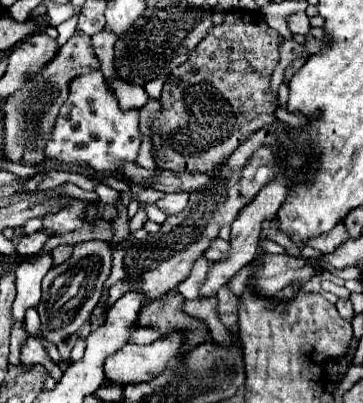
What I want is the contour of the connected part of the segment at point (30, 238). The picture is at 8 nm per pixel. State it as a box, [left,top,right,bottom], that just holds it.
[16,232,49,256]

